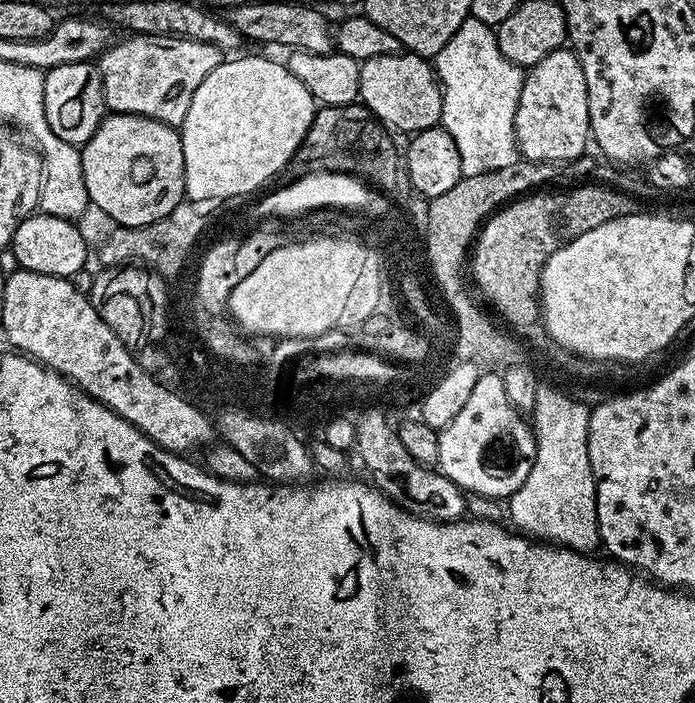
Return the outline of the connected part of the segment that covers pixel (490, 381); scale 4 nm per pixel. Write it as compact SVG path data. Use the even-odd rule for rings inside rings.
M482 374L478 378L465 406L438 433L436 464L439 471L464 492L509 498L526 482L535 461L536 433L533 425L519 410L509 405L504 384L496 374Z

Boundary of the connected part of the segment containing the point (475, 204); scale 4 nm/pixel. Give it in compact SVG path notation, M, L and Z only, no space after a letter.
M585 154L579 156L577 160L567 162L517 158L510 166L502 166L502 170L461 176L457 184L450 186L450 190L446 190L446 194L431 197L426 217L426 225L428 224L426 251L431 275L435 283L436 280L440 283L446 304L456 304L456 308L460 308L460 316L476 316L476 310L481 306L477 297L475 295L472 297L464 289L466 261L469 259L470 249L478 235L478 225L481 221L493 215L501 206L533 190L543 189L545 186L572 186L577 182L611 181L613 165L601 162L595 155L593 156Z

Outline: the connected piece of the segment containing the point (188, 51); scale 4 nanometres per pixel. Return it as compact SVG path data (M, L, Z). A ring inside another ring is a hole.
M128 34L125 40L109 43L108 47L98 57L98 67L102 78L102 94L104 106L109 113L121 112L145 116L171 128L179 129L186 118L186 110L190 110L190 102L194 98L194 90L202 86L206 74L214 70L225 60L225 53L216 44L210 42L194 42L181 36L155 36L154 34Z

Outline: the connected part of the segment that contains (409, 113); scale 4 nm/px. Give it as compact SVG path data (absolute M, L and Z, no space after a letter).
M401 50L361 63L360 100L389 129L415 134L440 124L444 93L433 65L425 57Z

